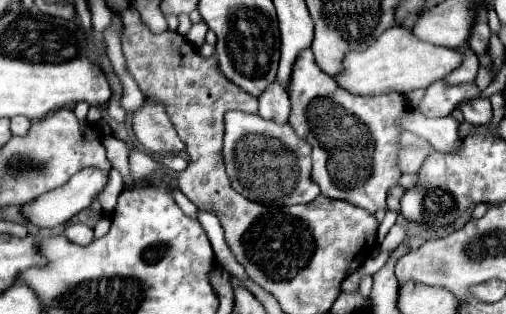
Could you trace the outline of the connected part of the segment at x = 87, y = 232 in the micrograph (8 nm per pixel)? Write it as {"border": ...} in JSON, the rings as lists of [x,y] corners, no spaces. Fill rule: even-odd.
{"border":[[[73,223],[65,229],[65,237],[77,245],[89,245],[95,237],[93,237],[93,229],[87,227],[87,225],[81,225],[81,223]]]}

